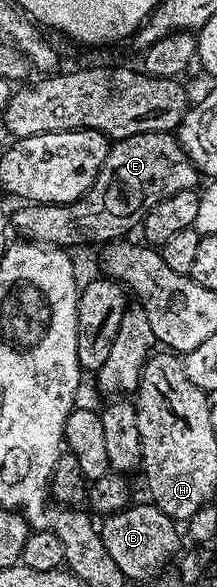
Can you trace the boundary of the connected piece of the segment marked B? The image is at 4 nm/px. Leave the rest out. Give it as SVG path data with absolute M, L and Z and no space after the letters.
M151 502L135 504L125 508L123 512L114 512L110 516L103 517L99 525L102 542L106 550L110 550L110 558L114 558L119 568L125 570L131 570L131 568L167 569L173 563L177 553L181 551L181 529L179 532L176 529L179 528L177 521L162 514L162 510L158 510L155 504Z

